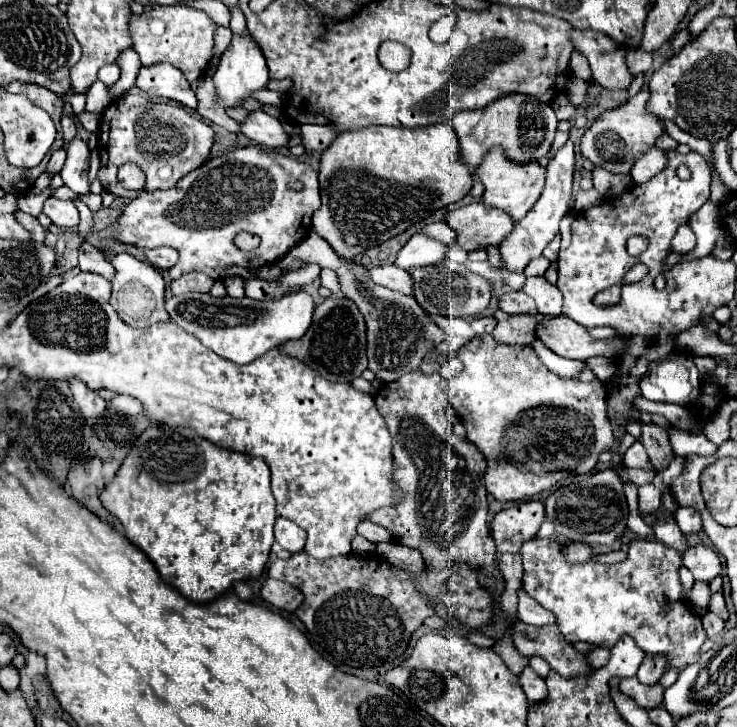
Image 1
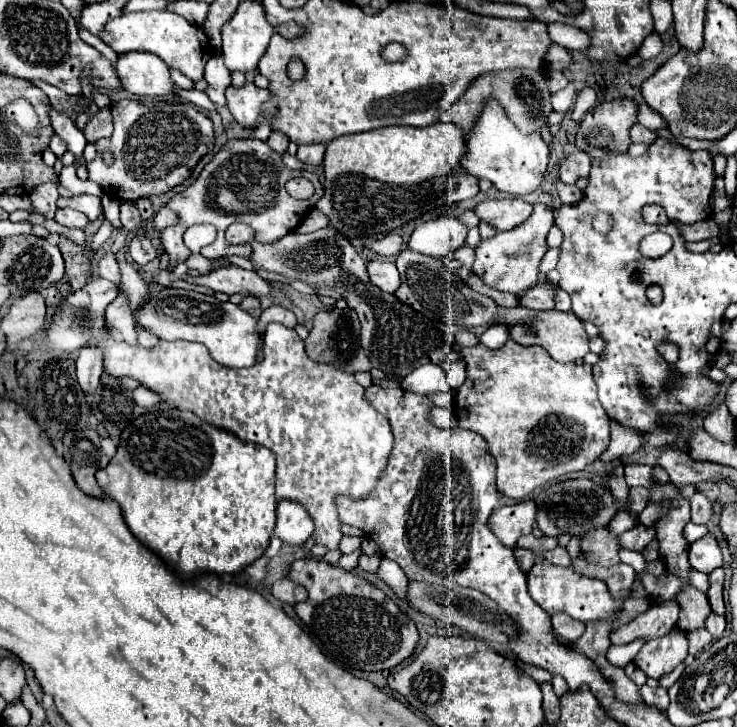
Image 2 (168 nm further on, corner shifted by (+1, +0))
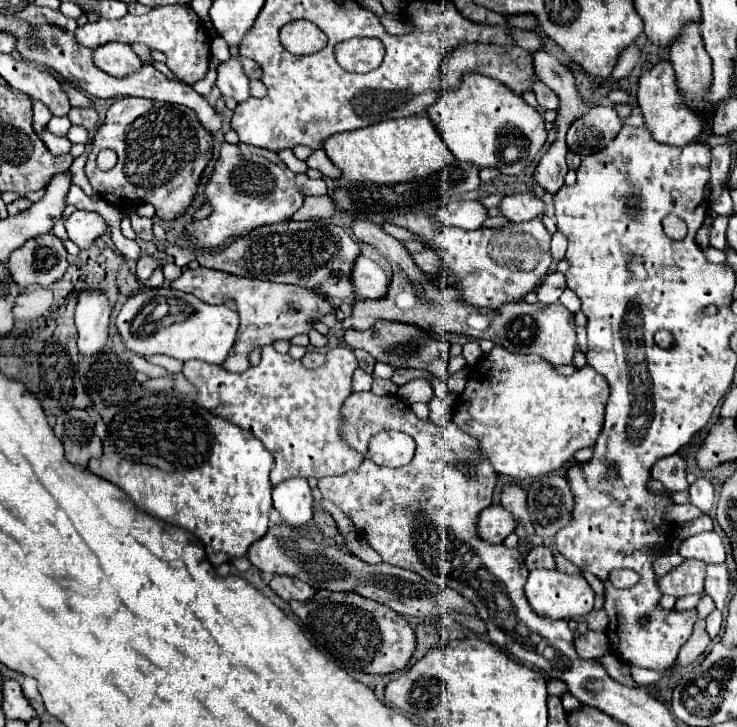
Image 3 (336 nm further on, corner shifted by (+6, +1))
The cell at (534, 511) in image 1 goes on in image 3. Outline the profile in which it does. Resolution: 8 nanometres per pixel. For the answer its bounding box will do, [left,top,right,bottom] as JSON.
[479,505,517,543]

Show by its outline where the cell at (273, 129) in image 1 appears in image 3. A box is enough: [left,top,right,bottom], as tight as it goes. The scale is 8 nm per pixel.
[217,57,251,103]

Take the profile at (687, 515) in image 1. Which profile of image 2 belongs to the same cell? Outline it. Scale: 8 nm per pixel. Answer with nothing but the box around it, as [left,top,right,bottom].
[690,492,712,524]

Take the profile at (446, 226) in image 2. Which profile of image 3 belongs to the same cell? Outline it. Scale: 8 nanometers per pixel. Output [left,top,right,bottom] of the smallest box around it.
[433,199,487,231]

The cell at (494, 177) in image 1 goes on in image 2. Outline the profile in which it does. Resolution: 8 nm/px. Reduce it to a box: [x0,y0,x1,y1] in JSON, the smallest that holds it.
[460,98,550,196]

